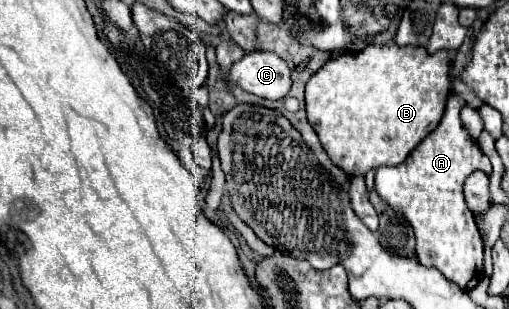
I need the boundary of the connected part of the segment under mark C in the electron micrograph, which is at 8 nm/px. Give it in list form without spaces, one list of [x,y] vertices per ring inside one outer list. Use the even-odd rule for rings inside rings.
[[[268,51],[246,53],[230,69],[230,83],[262,99],[282,99],[292,87],[286,61]]]

